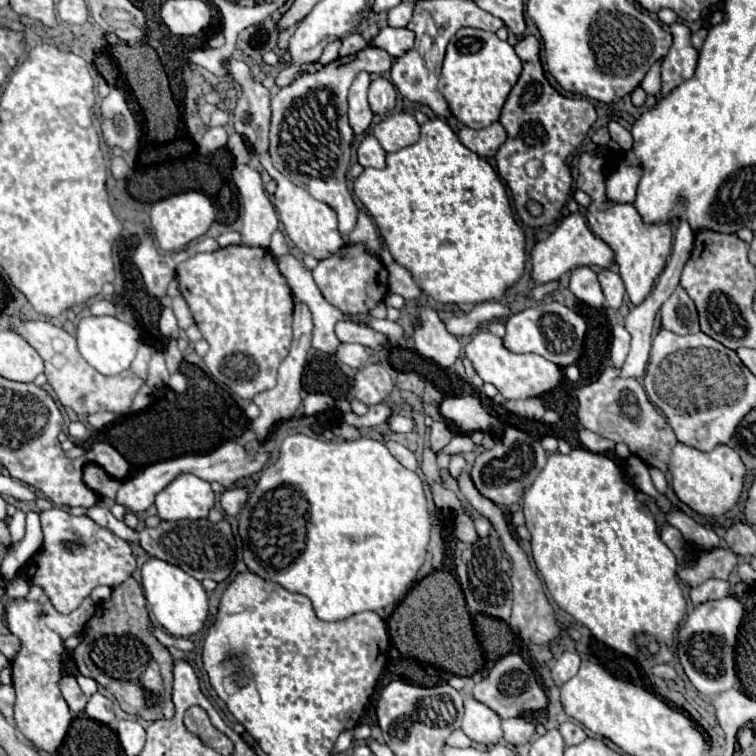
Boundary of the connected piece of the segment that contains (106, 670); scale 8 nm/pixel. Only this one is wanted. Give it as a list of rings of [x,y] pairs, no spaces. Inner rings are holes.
[[[127,577],[121,585],[113,587],[111,599],[99,605],[95,615],[87,621],[73,659],[79,673],[103,685],[125,713],[145,721],[171,719],[175,713],[171,701],[173,657],[151,633],[153,627],[143,589],[133,577]]]

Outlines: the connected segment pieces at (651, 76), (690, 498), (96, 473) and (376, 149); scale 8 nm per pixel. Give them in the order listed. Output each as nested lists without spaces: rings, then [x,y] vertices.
[[[661,61],[649,69],[645,81],[641,83],[643,91],[649,93],[649,95],[655,95],[655,97],[661,95],[661,75],[659,75],[659,69],[661,69]]]
[[[677,443],[671,453],[669,473],[673,477],[673,489],[683,503],[687,503],[703,517],[719,517],[725,515],[737,503],[743,491],[745,465],[737,451],[729,445],[717,445],[713,451],[703,453],[695,447]]]
[[[87,463],[83,467],[83,479],[85,479],[85,485],[89,489],[93,489],[99,497],[107,497],[107,499],[113,499],[113,495],[117,493],[117,487],[121,485],[119,479],[113,479],[97,463]]]
[[[365,135],[357,147],[357,157],[363,167],[385,167],[385,151],[375,139],[375,135]]]

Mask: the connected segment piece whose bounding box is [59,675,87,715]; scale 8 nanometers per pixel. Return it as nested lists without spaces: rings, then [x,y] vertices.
[[[63,675],[61,683],[59,683],[59,687],[61,687],[61,693],[63,693],[63,697],[65,697],[65,701],[67,701],[69,709],[73,711],[73,715],[81,713],[81,711],[85,709],[87,697],[85,697],[85,695],[83,695],[83,691],[79,689],[79,685],[77,685],[75,677],[71,677],[71,675]]]

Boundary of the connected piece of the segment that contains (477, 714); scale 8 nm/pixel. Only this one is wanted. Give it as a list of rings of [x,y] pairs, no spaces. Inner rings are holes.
[[[465,697],[465,715],[461,729],[471,741],[483,745],[495,745],[503,737],[499,715],[473,697]]]

